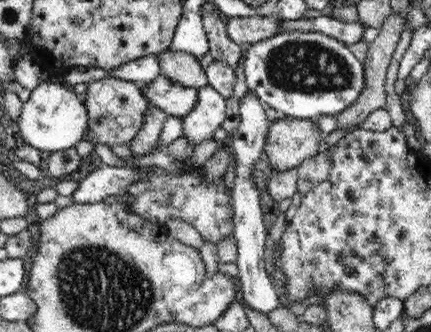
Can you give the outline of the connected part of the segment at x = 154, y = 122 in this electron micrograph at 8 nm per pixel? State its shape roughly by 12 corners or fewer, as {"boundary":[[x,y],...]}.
{"boundary":[[149,106],[139,134],[129,144],[137,158],[155,150],[167,114]]}

